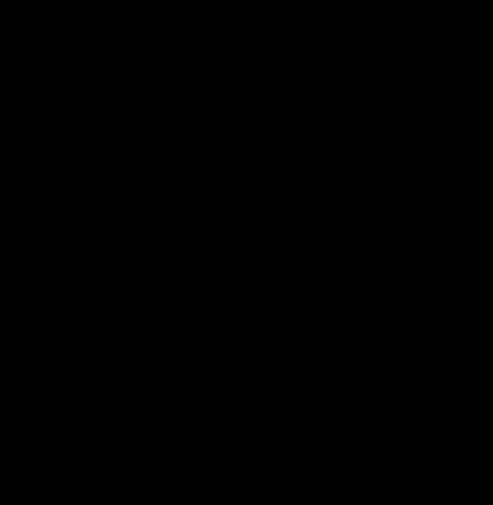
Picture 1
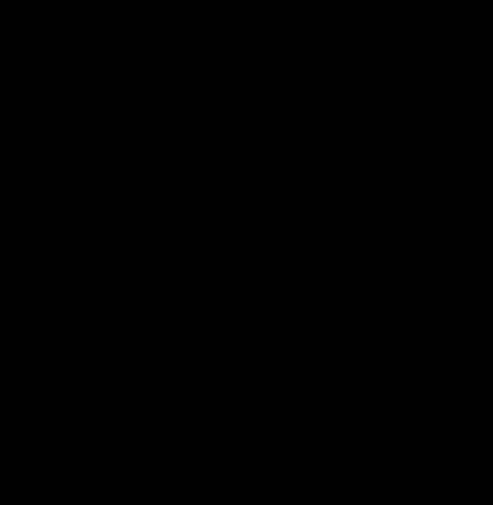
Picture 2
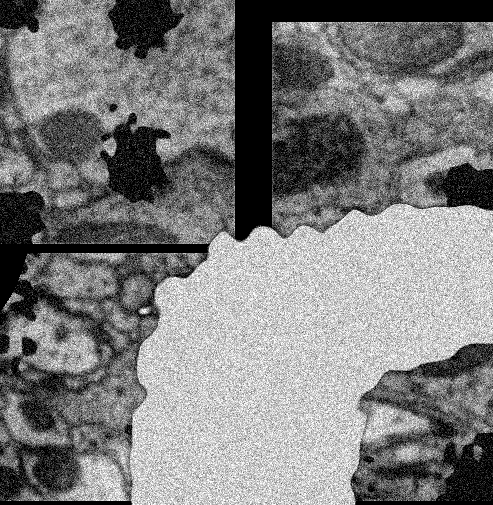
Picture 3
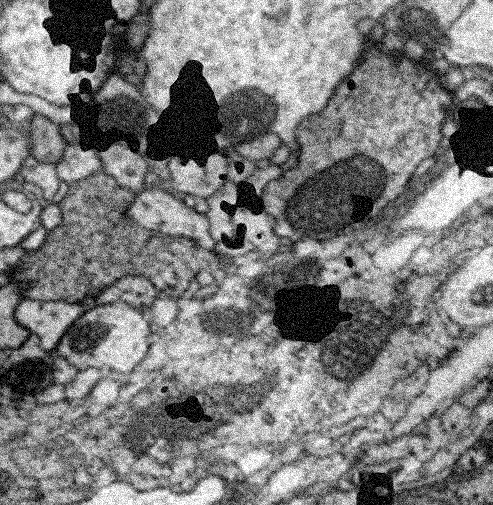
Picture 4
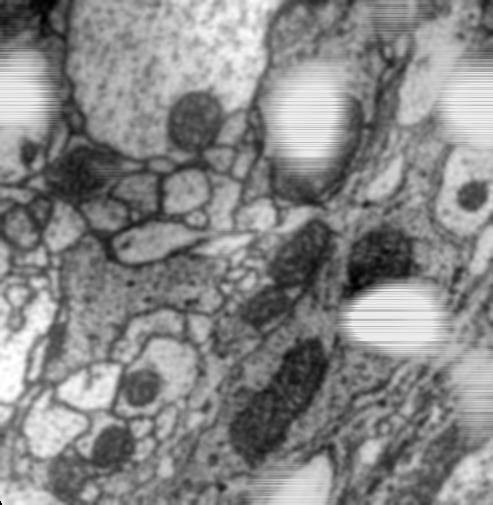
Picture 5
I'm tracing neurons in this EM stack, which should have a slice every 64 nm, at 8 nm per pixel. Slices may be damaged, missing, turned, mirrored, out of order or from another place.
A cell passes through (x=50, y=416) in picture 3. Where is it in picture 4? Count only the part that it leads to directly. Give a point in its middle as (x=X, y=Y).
(x=48, y=320)

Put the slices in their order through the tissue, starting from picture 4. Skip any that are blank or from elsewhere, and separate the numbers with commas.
4, 5, 3

